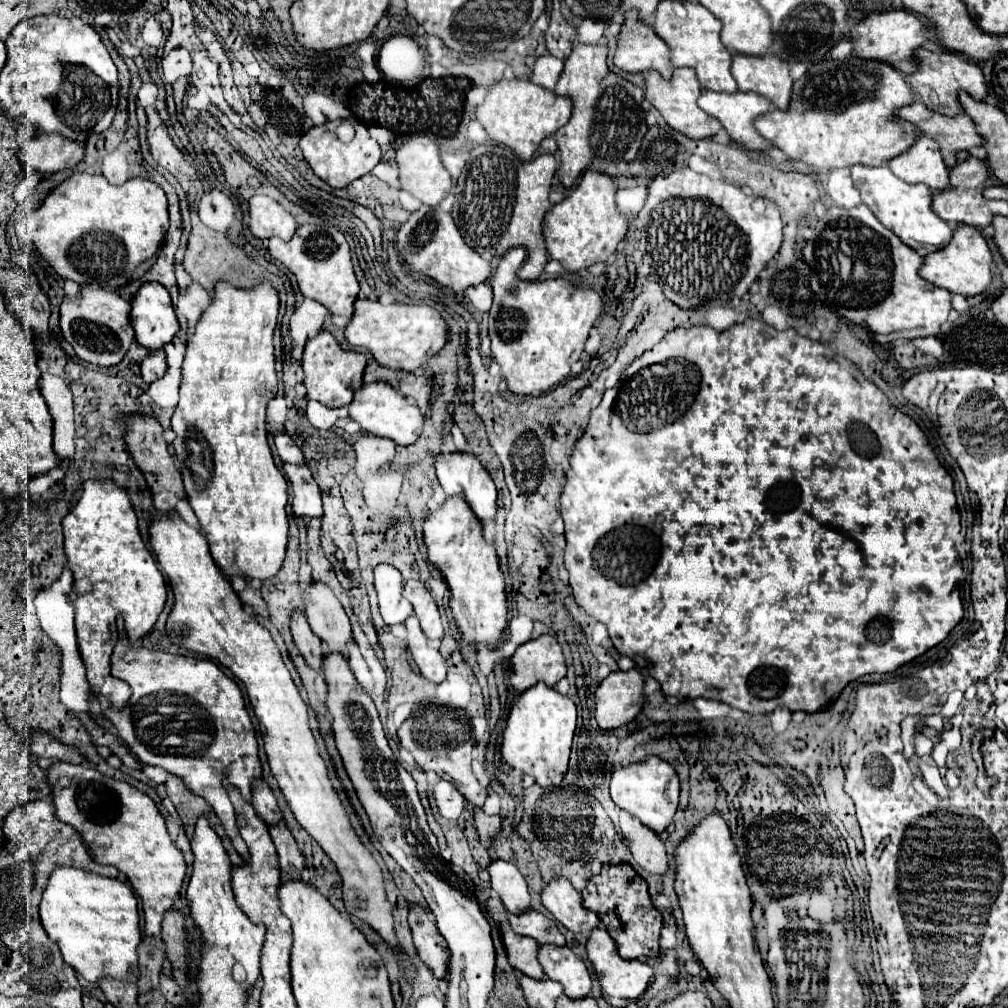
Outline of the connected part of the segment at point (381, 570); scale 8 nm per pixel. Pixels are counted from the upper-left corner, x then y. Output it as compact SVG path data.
M379 564L375 568L375 590L379 596L379 610L385 624L397 624L411 616L411 604L401 596L403 578L397 568L389 564Z

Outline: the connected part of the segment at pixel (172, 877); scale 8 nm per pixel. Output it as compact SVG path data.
M57 760L45 770L45 774L49 778L51 796L55 802L55 816L65 824L71 824L81 834L81 838L85 840L85 846L89 848L89 854L93 856L93 860L97 864L111 864L127 876L133 890L139 894L139 898L143 902L145 922L149 922L147 934L157 948L161 942L161 914L165 914L175 904L187 866L185 866L183 854L171 842L167 828L165 828L165 820L159 814L155 802L147 794L139 792L137 788L133 788L125 782L117 782L109 776L103 776L95 768L87 768L81 764L75 766L75 764Z

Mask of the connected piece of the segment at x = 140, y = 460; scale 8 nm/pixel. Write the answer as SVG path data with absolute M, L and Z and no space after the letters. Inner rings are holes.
M125 416L123 418L123 426L125 426L125 444L129 448L129 454L133 456L137 468L143 472L145 480L147 480L147 488L153 496L153 506L159 512L173 512L177 500L185 498L185 490L183 490L183 480L181 480L181 472L175 466L173 456L167 452L167 442L163 440L163 428L161 424L151 418L151 416Z

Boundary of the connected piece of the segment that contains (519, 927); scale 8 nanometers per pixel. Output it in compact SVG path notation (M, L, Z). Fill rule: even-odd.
M529 910L529 912L523 912L521 916L509 914L507 918L509 918L511 928L517 934L531 936L537 944L557 944L557 946L563 946L565 944L565 936L557 928L555 920L543 916L541 912Z

